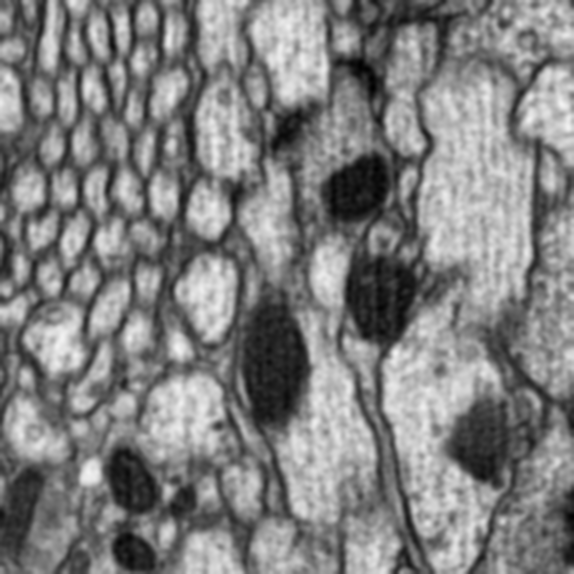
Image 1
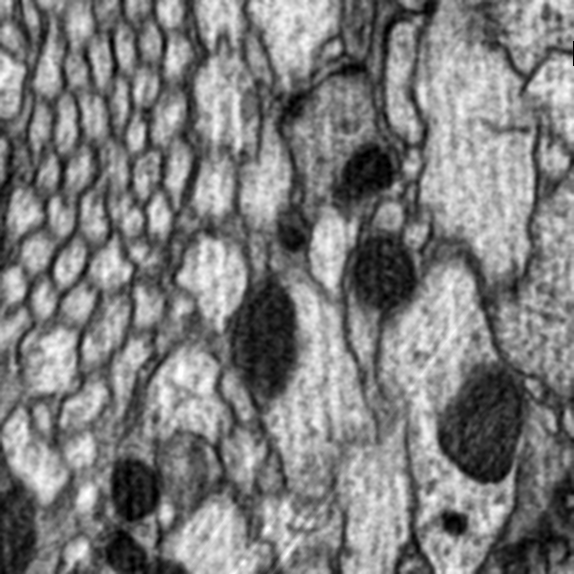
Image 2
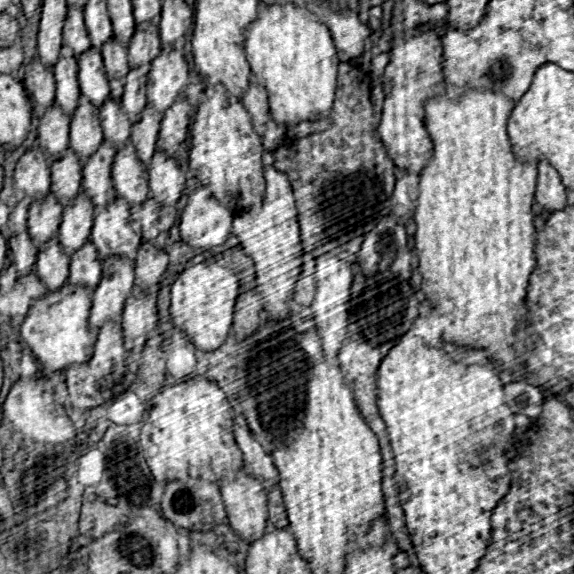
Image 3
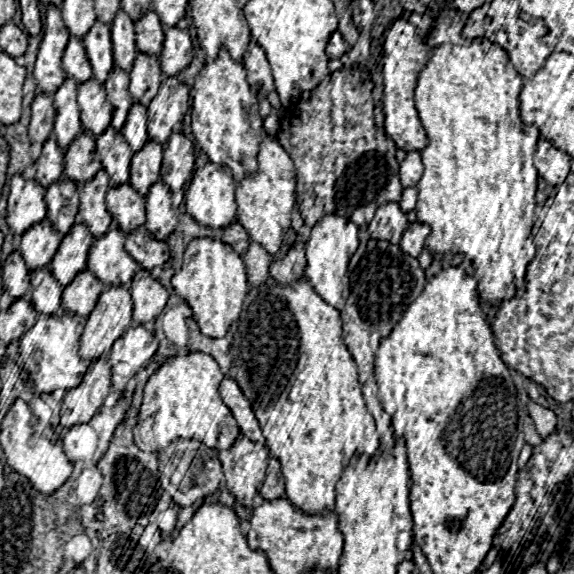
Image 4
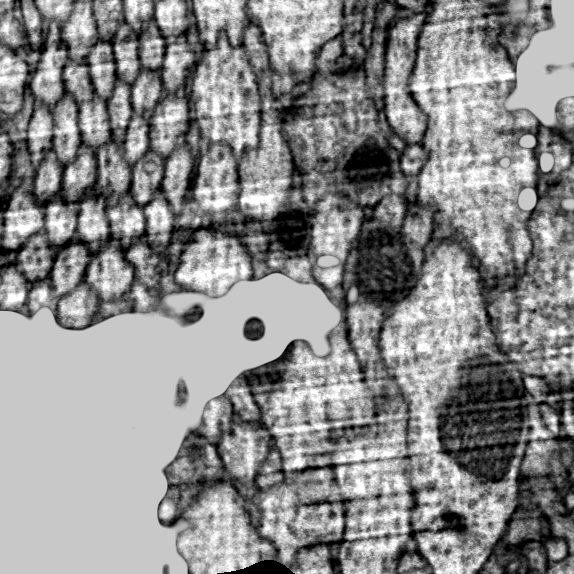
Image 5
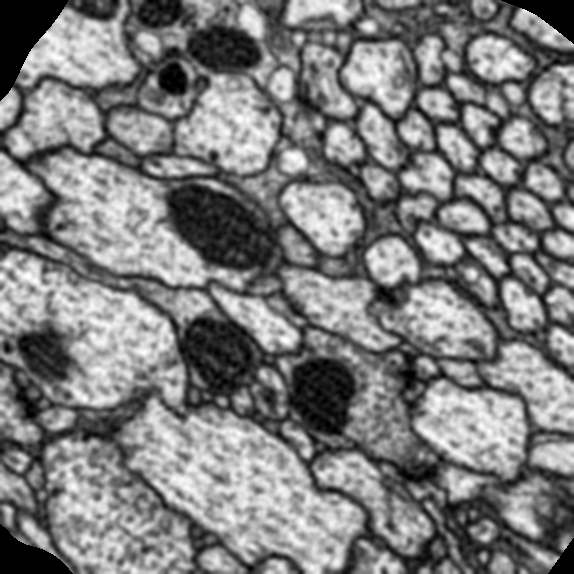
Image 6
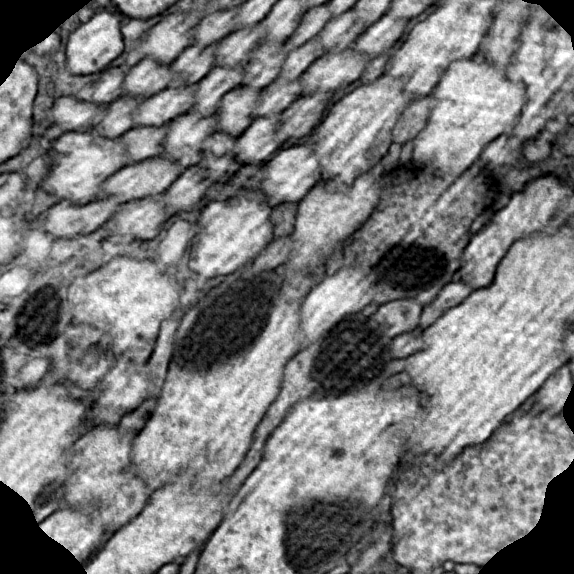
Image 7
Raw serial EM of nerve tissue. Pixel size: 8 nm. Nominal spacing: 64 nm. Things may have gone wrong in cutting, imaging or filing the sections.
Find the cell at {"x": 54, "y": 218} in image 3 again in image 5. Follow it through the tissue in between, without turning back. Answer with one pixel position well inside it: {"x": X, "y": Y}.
{"x": 35, "y": 261}

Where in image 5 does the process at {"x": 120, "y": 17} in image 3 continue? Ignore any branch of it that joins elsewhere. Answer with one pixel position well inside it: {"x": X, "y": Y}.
{"x": 125, "y": 47}

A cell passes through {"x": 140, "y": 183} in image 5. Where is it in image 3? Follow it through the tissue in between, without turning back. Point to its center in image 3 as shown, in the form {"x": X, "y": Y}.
{"x": 146, "y": 128}

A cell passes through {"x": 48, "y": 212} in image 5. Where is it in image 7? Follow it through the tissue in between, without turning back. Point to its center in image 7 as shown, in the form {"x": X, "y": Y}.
{"x": 191, "y": 65}

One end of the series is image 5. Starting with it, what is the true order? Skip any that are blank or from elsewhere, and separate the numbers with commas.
5, 2, 4, 7, 1, 6, 3

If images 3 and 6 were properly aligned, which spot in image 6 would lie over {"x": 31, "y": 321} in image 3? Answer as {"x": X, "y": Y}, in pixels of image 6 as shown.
{"x": 407, "y": 58}

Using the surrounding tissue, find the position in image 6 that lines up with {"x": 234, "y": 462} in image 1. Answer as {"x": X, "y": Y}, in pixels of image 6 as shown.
{"x": 175, "y": 143}

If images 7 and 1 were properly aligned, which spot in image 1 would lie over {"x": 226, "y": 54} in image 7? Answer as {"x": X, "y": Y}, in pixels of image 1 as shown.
{"x": 79, "y": 165}

